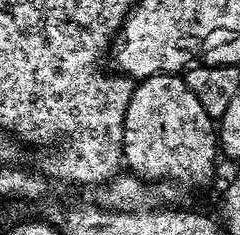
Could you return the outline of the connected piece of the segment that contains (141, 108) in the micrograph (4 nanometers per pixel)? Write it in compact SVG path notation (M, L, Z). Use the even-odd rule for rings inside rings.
M181 75L150 76L135 83L124 114L122 143L123 161L133 175L148 182L168 176L186 186L204 186L214 176L219 152L215 121Z

